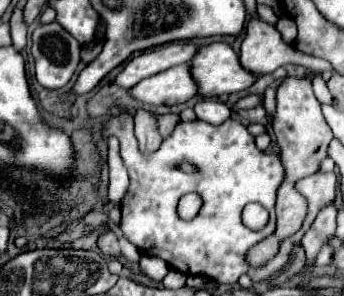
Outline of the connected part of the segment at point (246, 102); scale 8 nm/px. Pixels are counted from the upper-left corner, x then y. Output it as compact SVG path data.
M247 95L247 97L241 97L241 99L233 105L233 111L251 109L251 107L257 107L257 105L261 105L261 97L259 97L259 95Z

